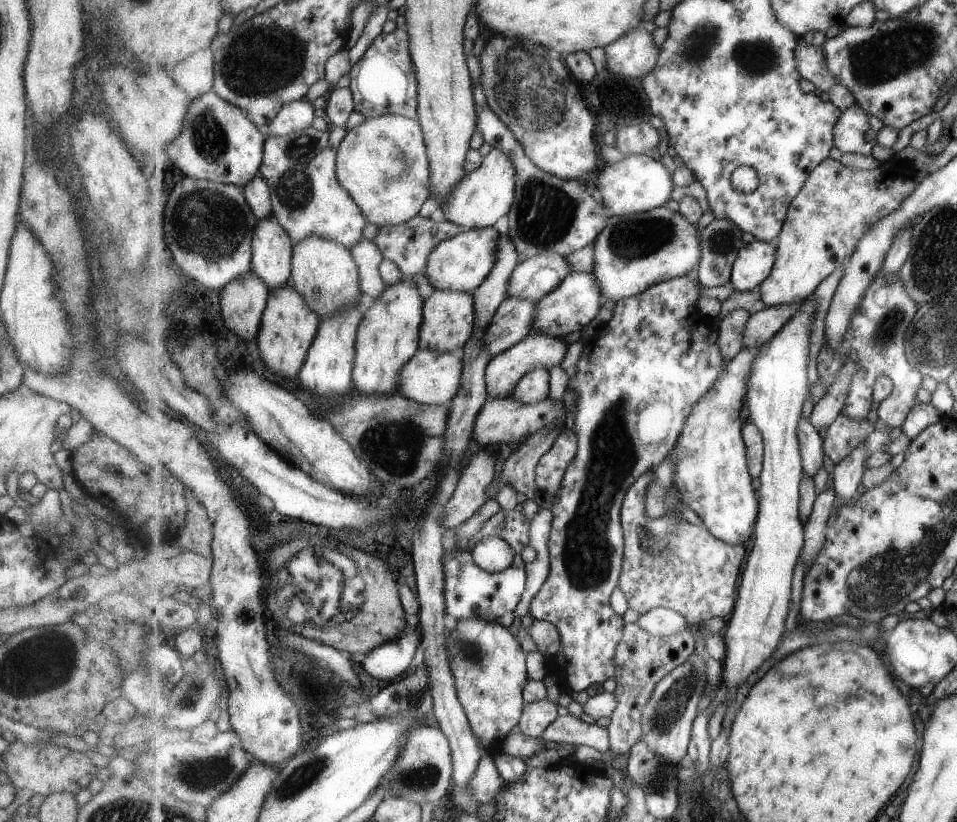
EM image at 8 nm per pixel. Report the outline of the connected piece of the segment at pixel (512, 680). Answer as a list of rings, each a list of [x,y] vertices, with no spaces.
[[[483,618],[458,620],[457,628],[447,640],[458,698],[465,708],[471,728],[481,747],[497,752],[499,740],[506,739],[508,734],[516,731],[527,704],[524,690],[530,681],[528,653],[509,628]]]

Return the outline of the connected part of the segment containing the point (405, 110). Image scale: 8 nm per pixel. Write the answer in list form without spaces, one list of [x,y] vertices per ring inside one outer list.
[[[395,29],[389,34],[382,32],[363,54],[362,59],[353,65],[349,74],[352,78],[350,88],[354,94],[356,112],[362,113],[365,118],[392,113],[418,120],[419,78],[413,56],[411,56],[410,35],[405,29]]]

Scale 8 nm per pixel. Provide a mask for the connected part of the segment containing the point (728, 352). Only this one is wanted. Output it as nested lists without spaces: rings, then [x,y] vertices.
[[[738,308],[732,310],[719,324],[717,343],[721,346],[724,358],[735,358],[743,348],[743,332],[750,314],[747,310]]]

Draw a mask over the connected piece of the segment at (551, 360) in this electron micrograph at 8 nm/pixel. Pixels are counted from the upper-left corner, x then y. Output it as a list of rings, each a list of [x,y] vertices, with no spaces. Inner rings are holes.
[[[535,331],[516,346],[493,357],[486,369],[486,384],[490,399],[513,397],[513,390],[515,390],[517,382],[527,372],[543,367],[551,370],[553,367],[560,366],[570,345],[564,340],[564,337],[555,338],[555,336]]]

